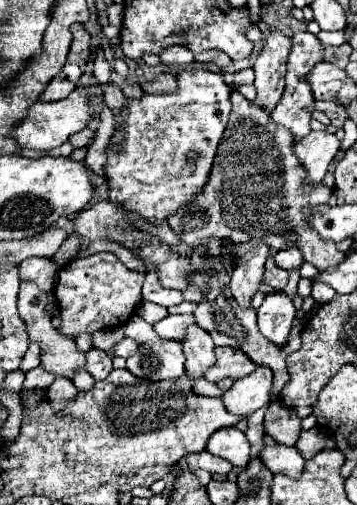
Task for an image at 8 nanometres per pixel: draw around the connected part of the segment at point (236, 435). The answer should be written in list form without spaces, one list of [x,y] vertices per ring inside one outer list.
[[[227,427],[215,431],[207,443],[211,455],[227,459],[233,467],[245,469],[249,463],[249,441],[237,427]]]

